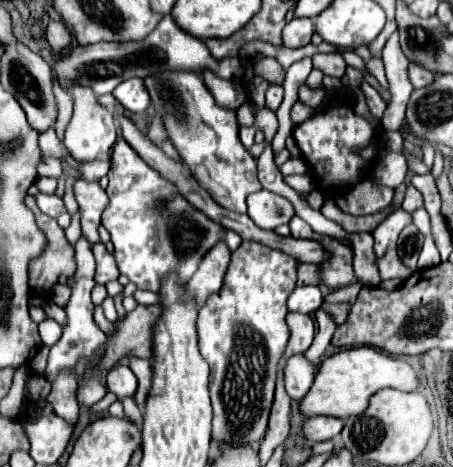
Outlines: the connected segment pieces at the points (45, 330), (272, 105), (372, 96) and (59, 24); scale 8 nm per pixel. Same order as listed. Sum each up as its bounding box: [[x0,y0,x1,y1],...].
[[38,318,62,346],[266,86,284,112],[360,82,386,118],[46,20,72,54]]

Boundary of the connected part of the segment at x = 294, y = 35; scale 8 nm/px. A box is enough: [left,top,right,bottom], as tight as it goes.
[282,18,314,48]

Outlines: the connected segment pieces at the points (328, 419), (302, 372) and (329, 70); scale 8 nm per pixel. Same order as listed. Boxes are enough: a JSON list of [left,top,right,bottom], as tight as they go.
[[302,416,342,444],[284,354,316,400],[314,54,346,78]]

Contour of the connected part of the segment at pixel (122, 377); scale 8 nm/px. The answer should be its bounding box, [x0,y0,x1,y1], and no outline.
[108,362,138,400]

